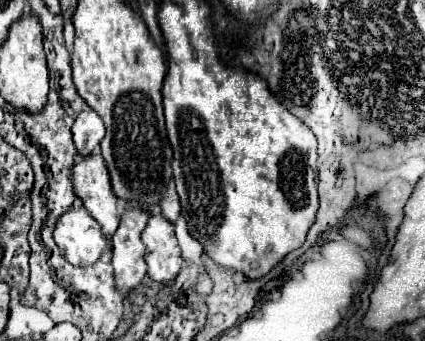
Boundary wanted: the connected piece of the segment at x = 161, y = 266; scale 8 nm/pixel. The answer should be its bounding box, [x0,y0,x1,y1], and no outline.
[141,214,183,282]

